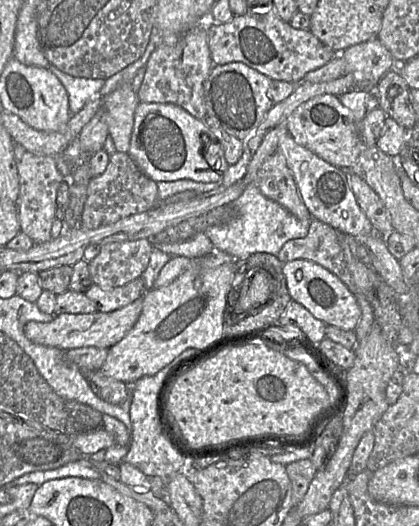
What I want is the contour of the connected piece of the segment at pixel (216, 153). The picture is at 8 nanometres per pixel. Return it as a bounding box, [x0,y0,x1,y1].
[128,103,229,183]

